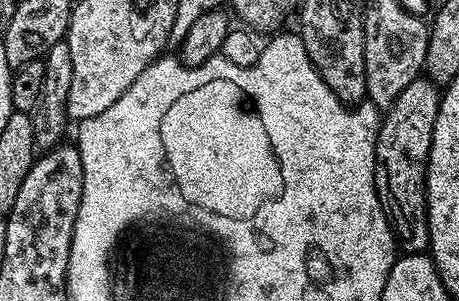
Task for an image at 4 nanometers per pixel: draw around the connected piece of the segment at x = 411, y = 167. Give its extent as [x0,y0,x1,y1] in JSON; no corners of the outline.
[375,77,440,239]

